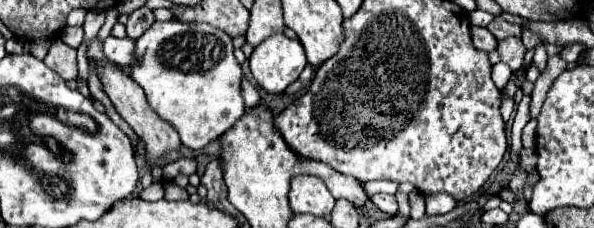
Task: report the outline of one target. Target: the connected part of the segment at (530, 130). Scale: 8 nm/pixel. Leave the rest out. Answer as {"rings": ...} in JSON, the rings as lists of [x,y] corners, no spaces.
{"rings":[[[530,120],[522,132],[522,144],[524,148],[534,148],[536,146],[537,121]]]}

